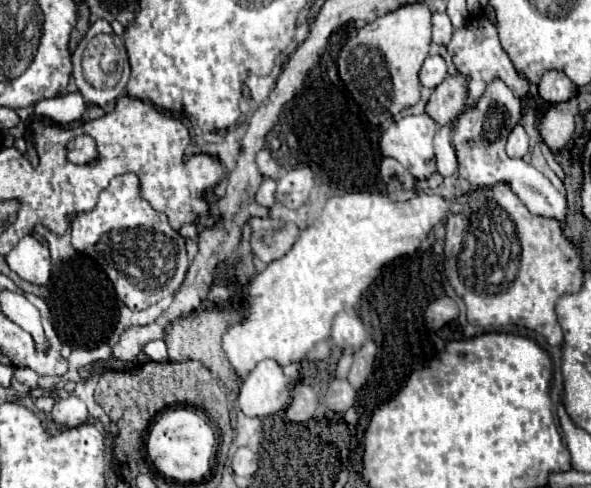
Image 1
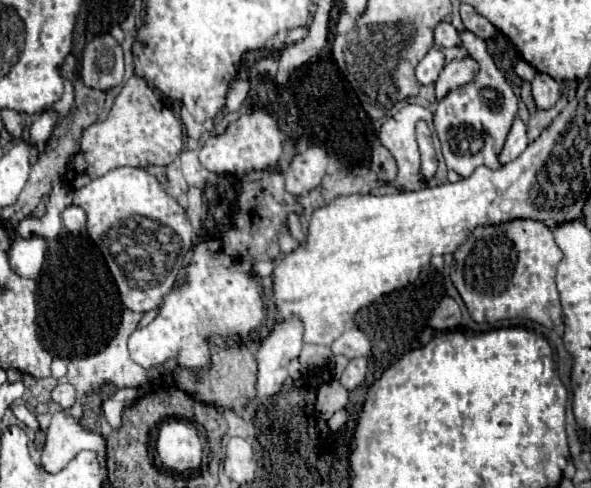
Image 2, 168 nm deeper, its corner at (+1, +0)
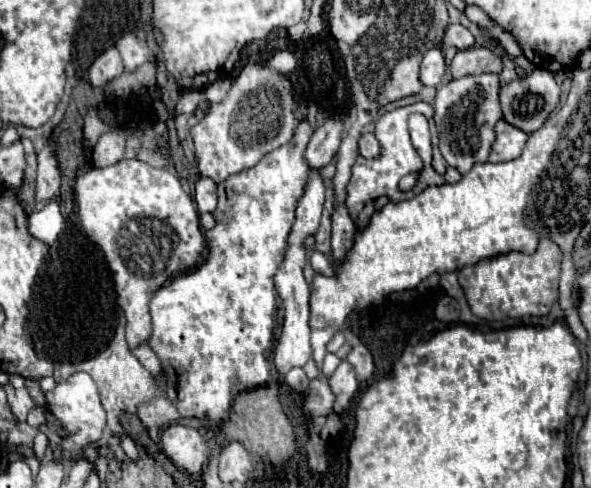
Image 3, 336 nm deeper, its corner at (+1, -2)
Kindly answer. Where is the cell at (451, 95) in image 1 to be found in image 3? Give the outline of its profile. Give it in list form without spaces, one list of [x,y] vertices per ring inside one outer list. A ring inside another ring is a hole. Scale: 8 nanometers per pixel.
[[[484,46],[460,50],[450,64],[452,78],[462,78],[468,74],[482,74],[482,72],[500,74],[500,70],[502,70],[502,58]]]

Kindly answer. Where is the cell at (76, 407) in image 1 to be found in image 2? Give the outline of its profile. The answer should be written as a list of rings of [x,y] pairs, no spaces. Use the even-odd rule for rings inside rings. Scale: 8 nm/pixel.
[[[66,410],[54,412],[50,428],[46,432],[46,446],[42,450],[42,466],[48,472],[58,472],[82,450],[96,452],[100,466],[106,466],[104,436],[84,428],[80,420]]]

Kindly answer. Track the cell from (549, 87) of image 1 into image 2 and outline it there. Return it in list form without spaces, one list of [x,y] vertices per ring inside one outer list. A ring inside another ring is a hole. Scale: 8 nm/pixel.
[[[538,72],[536,78],[532,80],[532,96],[536,100],[538,110],[552,108],[558,102],[560,94],[562,94],[560,84],[554,78],[550,78],[548,74],[540,74]]]

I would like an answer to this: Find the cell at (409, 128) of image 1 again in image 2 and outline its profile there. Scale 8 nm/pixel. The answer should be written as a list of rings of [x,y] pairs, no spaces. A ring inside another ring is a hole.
[[[408,104],[404,106],[398,114],[386,118],[386,122],[382,124],[382,130],[380,130],[380,144],[384,148],[388,148],[392,152],[392,156],[396,158],[396,164],[398,164],[398,176],[396,180],[392,182],[394,186],[400,186],[404,190],[420,190],[420,188],[430,188],[430,186],[440,186],[446,182],[446,164],[444,164],[444,158],[442,154],[438,152],[438,172],[426,180],[422,178],[420,174],[420,152],[418,152],[418,144],[416,144],[416,122],[422,118],[426,122],[432,124],[432,112],[424,106],[414,106],[414,104]]]

